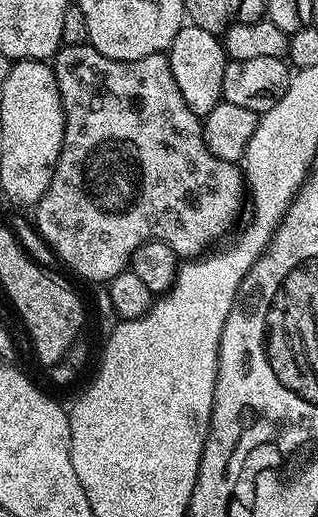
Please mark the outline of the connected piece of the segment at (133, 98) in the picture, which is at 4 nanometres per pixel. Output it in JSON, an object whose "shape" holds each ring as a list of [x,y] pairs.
{"shape":[[[69,43],[55,52],[53,66],[63,102],[63,152],[55,166],[53,181],[49,181],[49,189],[45,189],[41,201],[33,208],[35,214],[33,226],[57,259],[60,259],[69,270],[76,271],[81,278],[103,285],[113,277],[117,277],[117,273],[128,270],[131,254],[145,240],[159,239],[165,245],[172,247],[175,254],[180,257],[202,256],[212,246],[210,243],[238,217],[239,210],[242,207],[244,210],[245,180],[242,170],[236,164],[223,161],[221,157],[211,153],[205,145],[200,116],[195,115],[185,105],[185,97],[181,97],[181,89],[177,89],[177,81],[173,81],[173,73],[166,54],[141,57],[137,61],[117,61],[97,53],[97,49],[93,46]]]}

